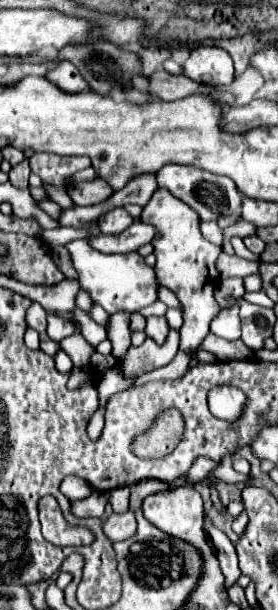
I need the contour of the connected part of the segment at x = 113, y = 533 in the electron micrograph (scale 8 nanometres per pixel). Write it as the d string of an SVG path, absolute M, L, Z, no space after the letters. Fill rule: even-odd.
M125 512L125 514L111 514L103 526L105 534L113 540L127 540L137 532L137 520L133 512Z

